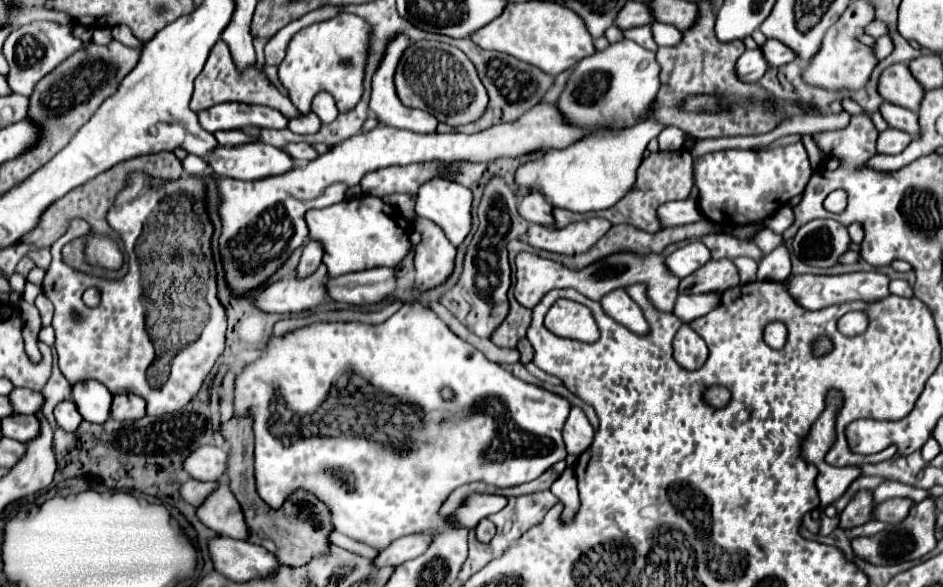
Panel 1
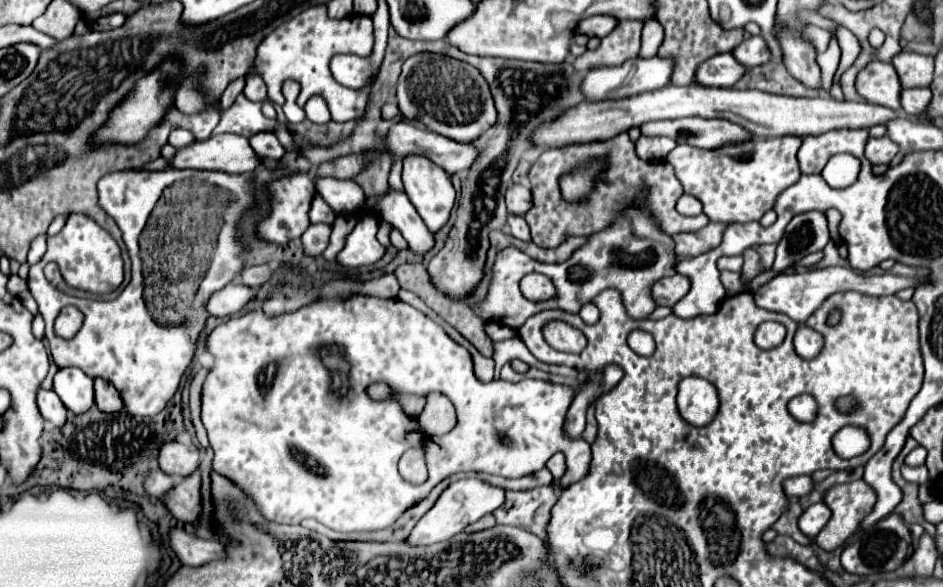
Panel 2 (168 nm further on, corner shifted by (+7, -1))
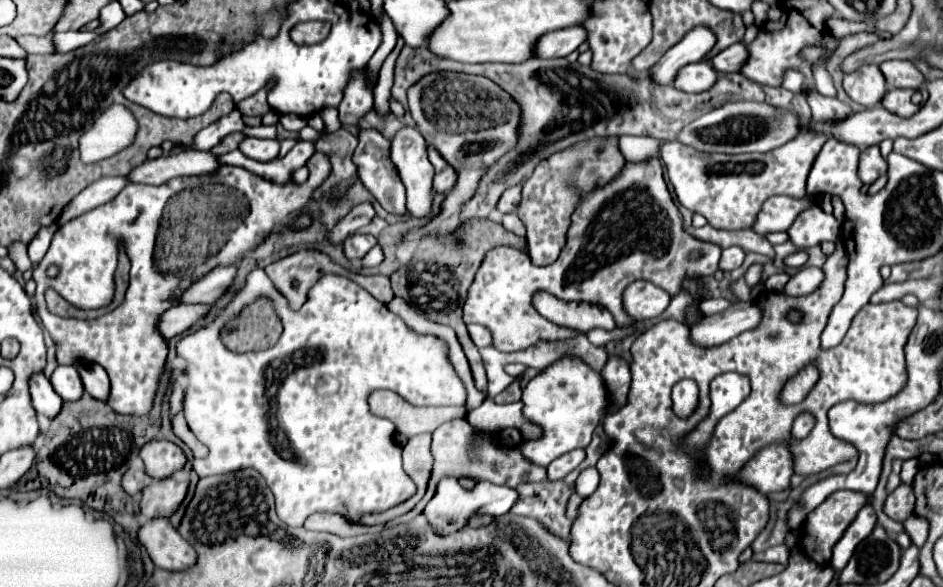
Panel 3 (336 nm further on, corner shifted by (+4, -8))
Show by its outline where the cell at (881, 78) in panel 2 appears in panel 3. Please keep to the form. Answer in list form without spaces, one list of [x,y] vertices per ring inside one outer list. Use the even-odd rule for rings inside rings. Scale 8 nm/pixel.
[[[864,65],[854,73],[844,75],[842,87],[852,101],[864,107],[880,105],[880,95],[884,95],[886,91],[884,75],[878,69],[878,65]]]

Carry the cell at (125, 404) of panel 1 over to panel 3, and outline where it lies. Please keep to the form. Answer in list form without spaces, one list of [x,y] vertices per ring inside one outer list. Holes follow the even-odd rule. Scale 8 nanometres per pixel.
[[[92,363],[92,365],[80,365],[76,369],[80,373],[86,393],[90,393],[96,399],[108,399],[108,375],[104,367],[100,367],[98,363]]]

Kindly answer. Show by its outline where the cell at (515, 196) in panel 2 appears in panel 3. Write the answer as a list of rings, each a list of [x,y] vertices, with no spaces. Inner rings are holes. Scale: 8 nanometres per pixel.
[[[514,185],[514,187],[510,187],[510,189],[504,191],[504,195],[496,203],[496,209],[500,213],[508,213],[508,211],[514,213],[516,207],[518,207],[518,203],[520,203],[520,185]]]

